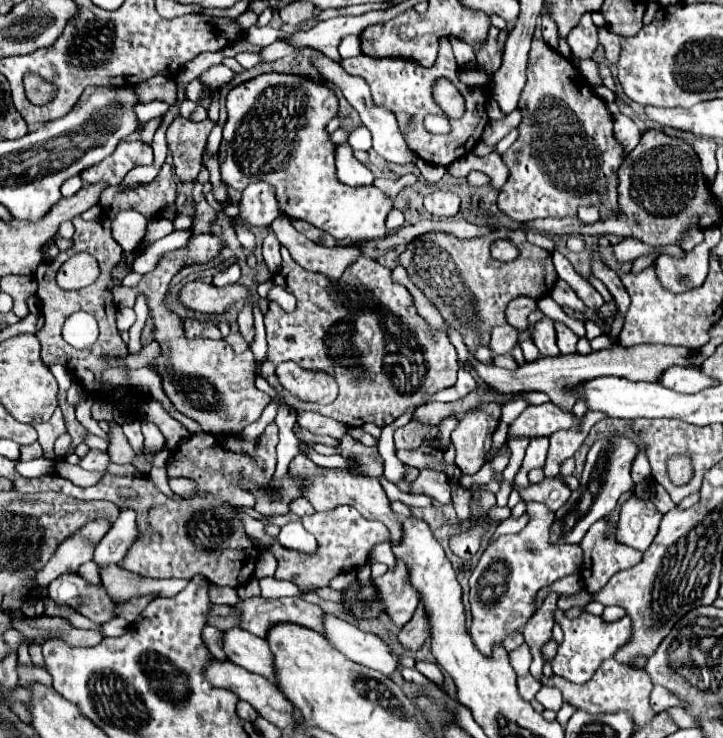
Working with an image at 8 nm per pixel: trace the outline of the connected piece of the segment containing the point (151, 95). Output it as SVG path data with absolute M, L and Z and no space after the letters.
M156 75L140 85L134 87L140 95L140 101L142 103L148 103L148 101L154 101L154 99L160 99L160 101L166 101L168 105L174 105L178 101L178 95L176 95L176 83L164 75Z

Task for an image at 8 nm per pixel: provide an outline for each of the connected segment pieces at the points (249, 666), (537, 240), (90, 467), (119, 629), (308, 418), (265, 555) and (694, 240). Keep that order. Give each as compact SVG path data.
M230 629L224 633L224 651L232 663L278 685L274 655L266 639L258 639L256 635L250 635L242 629Z
M528 231L528 233L526 233L526 237L528 237L528 241L530 241L530 243L534 243L534 245L538 245L538 247L542 247L542 249L550 251L550 253L556 249L556 243L554 243L550 237L542 235L542 233L536 233L536 231Z
M90 449L82 459L80 459L80 467L86 471L106 471L106 465L110 463L110 457L106 451L98 451L98 449Z
M116 617L102 625L102 631L104 631L104 635L108 635L108 637L120 637L120 635L124 635L129 628L130 624L123 617Z
M302 411L298 413L298 419L302 417L302 421L298 421L304 429L316 433L316 435L330 435L334 439L340 439L342 435L346 435L346 425L334 421L334 419L328 419L320 413L314 413L314 411Z
M262 551L260 557L258 557L258 563L256 563L256 573L254 573L254 577L256 577L256 579L272 577L274 571L276 571L276 559L270 555L270 551Z
M691 228L685 235L680 247L687 252L692 250L702 241L704 241L704 231L700 228Z

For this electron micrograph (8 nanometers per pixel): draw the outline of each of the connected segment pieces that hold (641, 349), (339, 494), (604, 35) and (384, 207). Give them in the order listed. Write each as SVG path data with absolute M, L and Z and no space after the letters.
M447 322L448 338L454 345L459 362L468 364L474 368L478 375L478 385L484 385L496 393L522 393L522 391L542 391L550 397L550 401L558 407L562 407L562 411L570 413L574 407L574 395L566 395L566 391L562 391L562 387L574 387L574 383L582 383L584 379L596 379L596 377L624 377L630 381L658 381L662 377L662 371L666 371L666 367L694 367L694 363L690 361L690 347L670 347L670 345L638 345L638 347L610 347L604 351L596 351L590 355L556 355L556 357L540 357L532 363L524 363L520 365L516 371L508 371L508 369L500 369L496 365L484 365L480 361L471 356L467 350L462 335L452 328Z
M296 455L290 463L290 475L292 477L304 477L304 497L312 503L316 511L330 511L340 505L352 505L364 519L374 519L382 521L388 531L390 531L390 541L392 545L402 539L402 521L396 517L396 513L390 509L390 501L380 485L378 479L372 477L362 477L362 475L350 475L344 469L324 469L316 467L310 459L304 455Z
M606 25L598 29L598 37L600 37L600 43L602 43L604 49L606 49L606 61L614 67L614 65L618 63L618 55L620 55L620 41L622 41L624 37L612 33Z
M266 73L230 89L226 97L226 109L228 109L228 119L222 131L218 159L222 169L222 181L228 187L242 191L256 181L274 183L282 215L290 219L304 219L310 225L326 231L334 239L350 237L356 241L364 241L386 235L384 223L394 207L392 199L386 197L374 185L350 187L336 179L334 145L330 143L324 127L338 113L338 99L326 85L314 83L312 79L304 79L298 75Z

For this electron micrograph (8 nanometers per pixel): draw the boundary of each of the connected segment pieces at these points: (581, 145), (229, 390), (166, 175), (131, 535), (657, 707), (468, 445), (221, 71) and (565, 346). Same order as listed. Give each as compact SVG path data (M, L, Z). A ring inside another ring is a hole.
M532 39L528 57L528 81L518 107L522 109L520 137L506 149L504 163L510 169L508 181L502 185L498 209L518 223L528 223L544 217L574 217L580 205L598 205L606 217L618 209L618 167L624 161L622 145L614 139L612 115L606 103L594 95L584 75L560 53L548 47L542 39Z
M214 233L192 235L190 241L182 249L164 253L160 257L156 269L146 273L134 289L114 289L112 291L118 307L134 307L138 295L146 297L146 303L148 303L148 309L150 309L152 321L154 321L154 329L152 329L154 341L158 341L158 345L162 349L160 357L156 357L148 367L154 369L162 377L162 389L170 399L174 395L178 395L178 393L170 393L170 387L176 385L174 379L192 381L192 383L186 383L186 385L192 385L188 389L176 385L178 391L184 393L184 397L190 403L190 405L176 405L176 409L182 415L200 423L200 427L212 435L240 433L246 425L254 423L262 415L264 407L270 403L270 397L266 393L258 391L254 385L254 357L250 351L244 351L238 355L232 351L232 347L224 339L218 339L214 343L210 339L200 339L200 337L188 339L184 335L182 319L176 313L172 313L166 305L168 285L170 285L172 277L186 265L212 261L224 247L226 247L226 243ZM200 383L206 383L206 385L202 387Z
M164 163L158 177L152 183L138 187L136 191L120 193L120 187L106 187L100 197L100 205L106 213L110 211L118 213L120 209L134 209L144 217L152 219L152 215L156 215L160 209L172 207L174 199L176 199L176 183L172 167Z
M122 507L118 519L114 521L114 527L106 533L106 537L96 547L94 561L98 565L120 563L126 551L136 543L136 539L138 539L136 513L129 507Z
M654 687L652 691L652 697L650 697L650 705L652 705L652 711L654 713L662 713L670 707L688 707L686 701L682 701L680 697L676 695L670 695L670 691L666 691L664 687Z
M488 403L486 407L470 409L452 431L452 443L456 447L456 465L462 475L474 475L484 465L482 455L490 449L492 433L500 423L500 403Z
M212 65L210 69L206 69L202 75L200 75L200 83L202 87L206 89L206 97L202 97L200 105L204 109L210 107L210 101L212 101L212 95L216 91L220 91L222 87L226 87L230 81L234 79L234 71L230 71L226 65Z
M554 321L556 327L556 337L558 337L558 349L560 353L576 353L576 343L578 343L578 335L568 329L564 323Z

